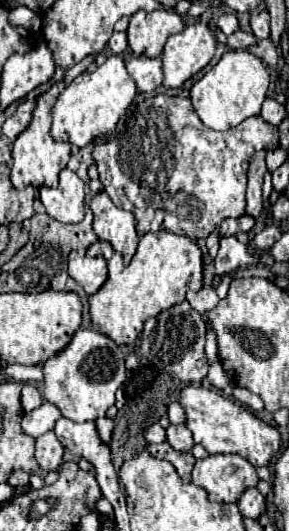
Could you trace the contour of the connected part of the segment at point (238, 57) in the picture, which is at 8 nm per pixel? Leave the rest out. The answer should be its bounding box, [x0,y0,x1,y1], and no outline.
[190,50,268,130]

